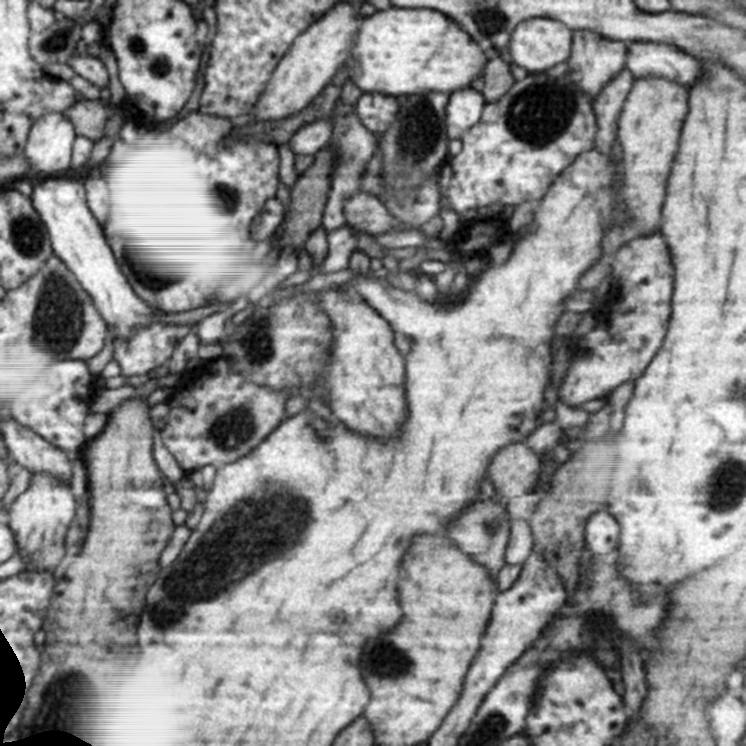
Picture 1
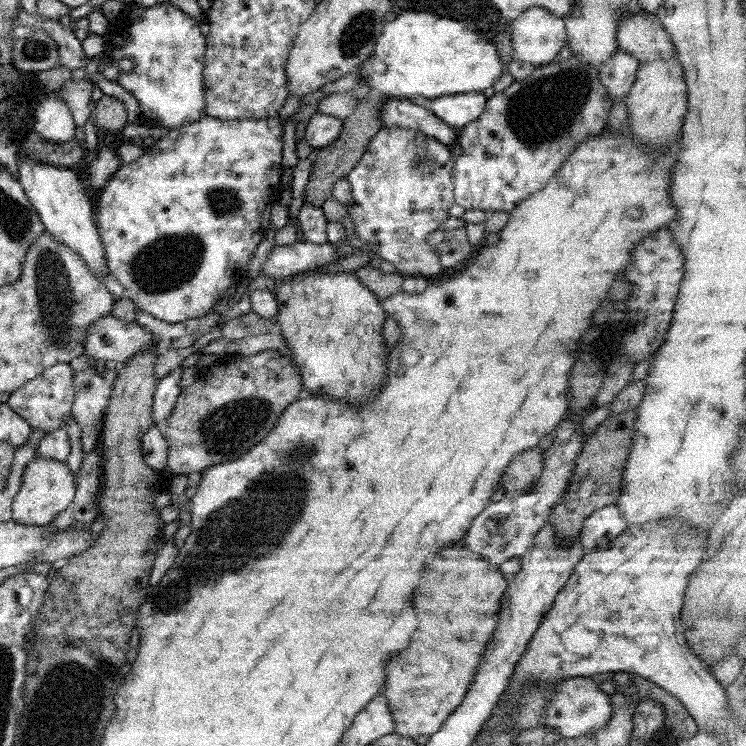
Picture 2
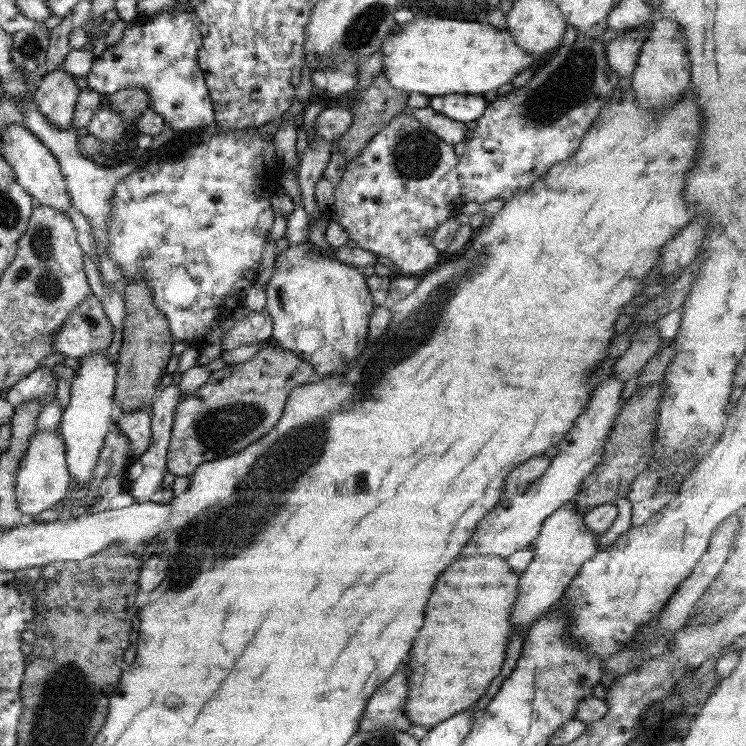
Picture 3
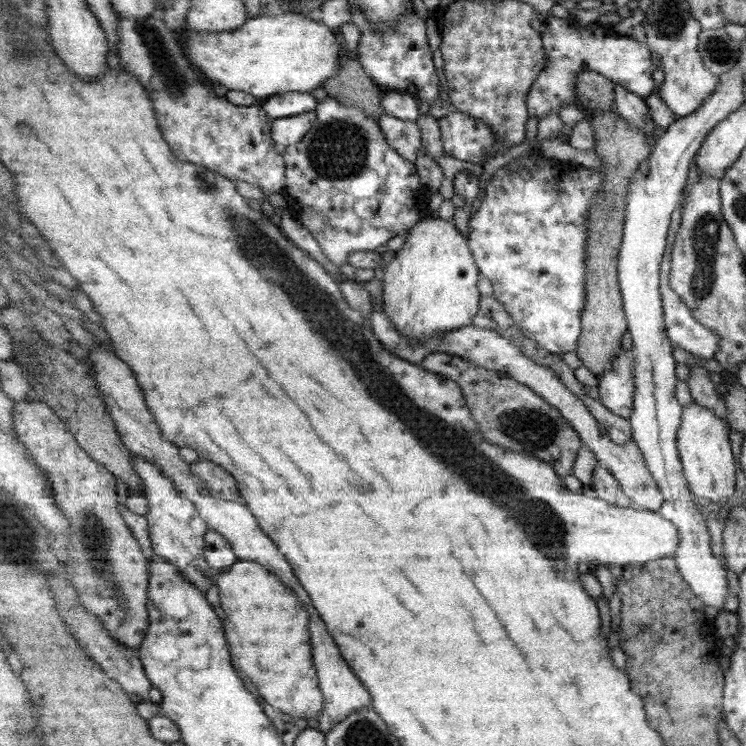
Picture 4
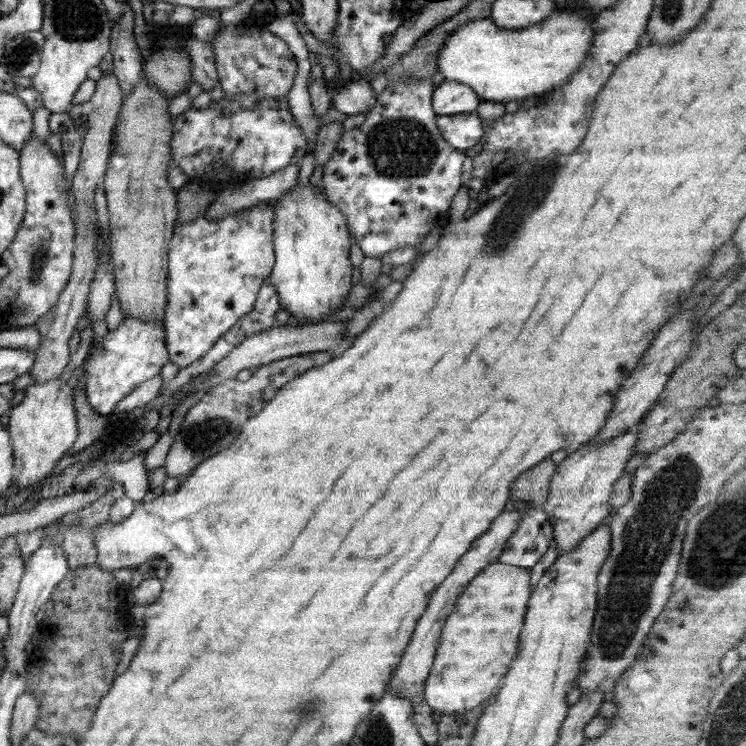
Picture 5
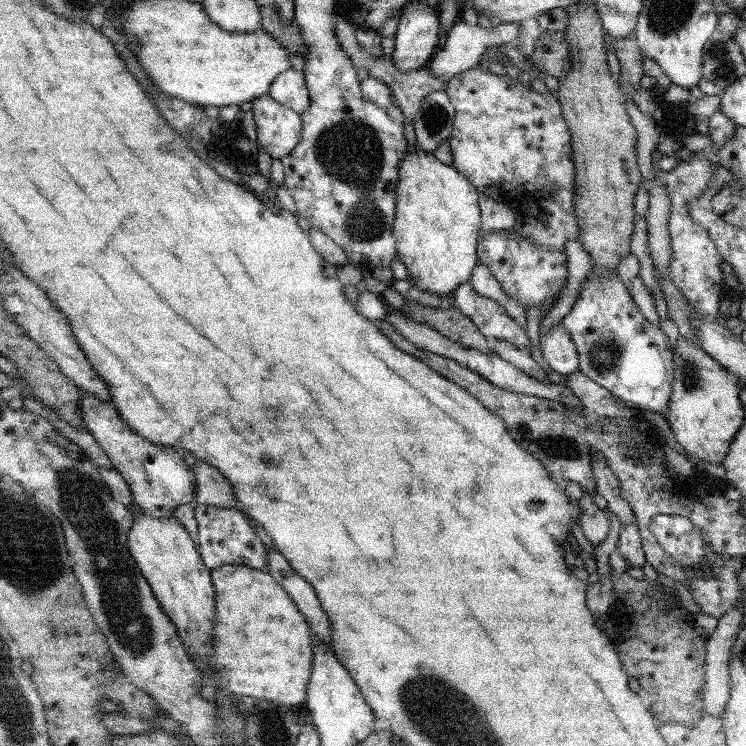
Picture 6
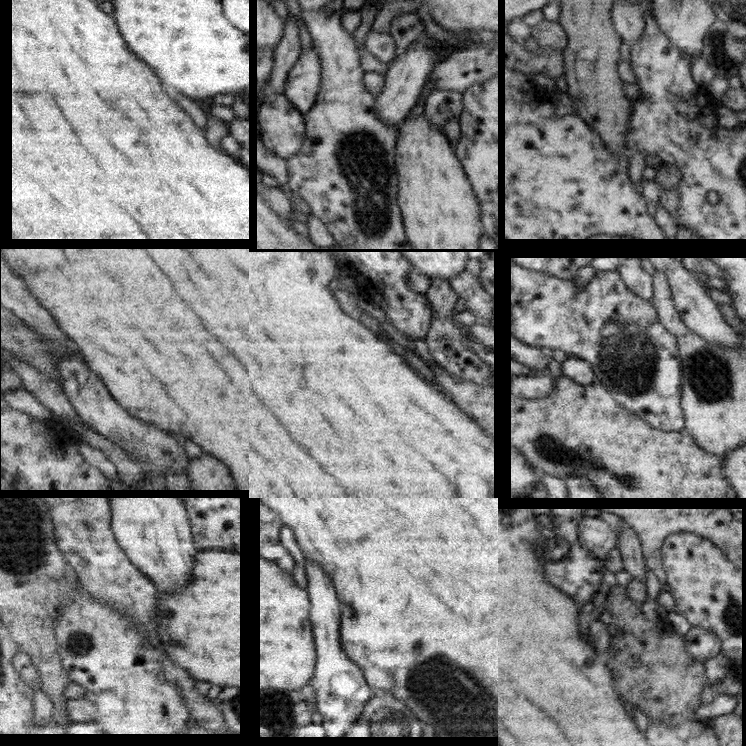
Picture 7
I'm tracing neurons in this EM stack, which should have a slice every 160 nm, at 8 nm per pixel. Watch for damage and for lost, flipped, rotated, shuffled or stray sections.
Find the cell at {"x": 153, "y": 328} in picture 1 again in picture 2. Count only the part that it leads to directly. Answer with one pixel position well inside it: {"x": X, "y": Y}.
{"x": 111, "y": 342}

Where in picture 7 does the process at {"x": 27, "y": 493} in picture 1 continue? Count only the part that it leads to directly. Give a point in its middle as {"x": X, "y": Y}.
{"x": 726, "y": 393}

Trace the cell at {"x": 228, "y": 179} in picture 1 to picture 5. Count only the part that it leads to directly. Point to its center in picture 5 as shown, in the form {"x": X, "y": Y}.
{"x": 214, "y": 268}

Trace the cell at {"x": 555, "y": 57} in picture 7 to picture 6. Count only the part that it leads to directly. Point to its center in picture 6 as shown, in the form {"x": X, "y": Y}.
{"x": 411, "y": 88}

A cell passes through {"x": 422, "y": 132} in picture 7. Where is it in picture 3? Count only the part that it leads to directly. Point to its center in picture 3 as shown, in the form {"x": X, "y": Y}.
{"x": 319, "y": 310}

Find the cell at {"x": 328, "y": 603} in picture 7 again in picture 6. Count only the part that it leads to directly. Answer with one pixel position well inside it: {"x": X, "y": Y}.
{"x": 340, "y": 710}

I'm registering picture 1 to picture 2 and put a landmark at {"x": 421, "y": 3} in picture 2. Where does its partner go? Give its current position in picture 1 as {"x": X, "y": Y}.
{"x": 421, "y": 3}

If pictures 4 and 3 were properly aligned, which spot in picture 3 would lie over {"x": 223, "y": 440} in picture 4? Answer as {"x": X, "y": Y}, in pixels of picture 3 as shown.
{"x": 522, "y": 440}

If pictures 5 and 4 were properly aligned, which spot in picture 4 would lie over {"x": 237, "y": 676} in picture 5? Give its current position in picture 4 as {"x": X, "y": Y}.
{"x": 508, "y": 676}

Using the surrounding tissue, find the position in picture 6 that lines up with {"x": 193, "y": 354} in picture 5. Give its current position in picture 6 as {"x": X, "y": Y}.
{"x": 552, "y": 354}

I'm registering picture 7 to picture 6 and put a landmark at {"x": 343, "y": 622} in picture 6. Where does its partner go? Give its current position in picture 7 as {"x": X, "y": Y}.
{"x": 354, "y": 612}

